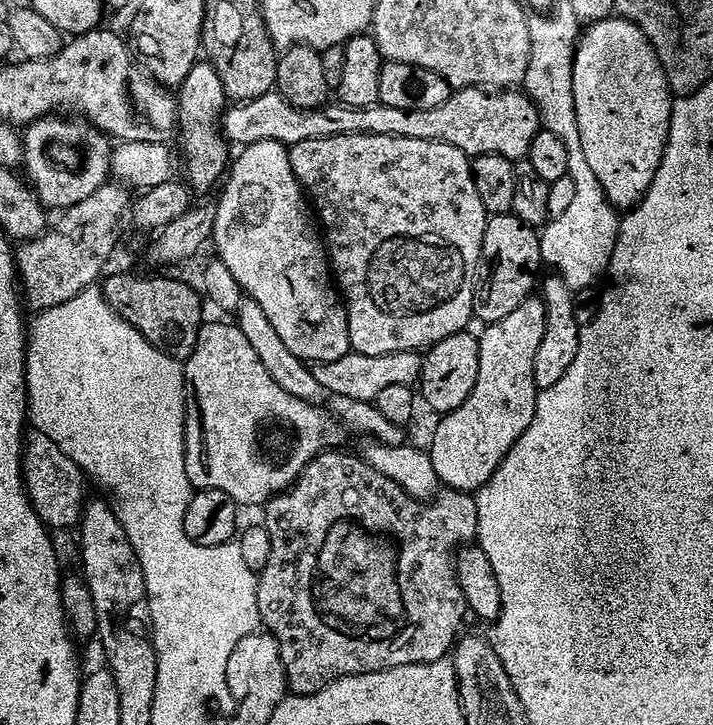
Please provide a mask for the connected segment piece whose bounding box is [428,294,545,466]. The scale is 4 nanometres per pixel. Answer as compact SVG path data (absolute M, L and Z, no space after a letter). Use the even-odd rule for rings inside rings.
M529 294L521 304L514 306L514 310L510 310L510 314L501 320L491 321L485 328L478 338L478 372L472 392L456 410L443 415L432 432L428 445L432 466L488 466L484 462L488 460L488 450L504 450L508 453L533 421L538 391L533 382L534 356L545 333L545 306L541 297Z

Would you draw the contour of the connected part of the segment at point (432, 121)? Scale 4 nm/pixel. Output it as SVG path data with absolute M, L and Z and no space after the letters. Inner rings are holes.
M457 88L438 106L430 110L390 110L392 136L426 138L458 146L473 158L501 155L511 162L523 161L531 140L542 128L541 118L531 98L520 90L500 90L493 94L478 88Z

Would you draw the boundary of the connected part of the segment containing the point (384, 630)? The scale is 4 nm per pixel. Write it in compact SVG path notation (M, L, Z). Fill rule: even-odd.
M373 475L371 477L372 481L361 483L360 489L358 490L358 498L354 501L354 522L349 522L347 518L337 518L334 522L334 526L329 528L321 529L318 526L306 526L305 528L299 529L295 534L284 536L278 542L273 543L269 550L269 558L265 562L265 566L262 569L259 569L258 578L257 578L257 606L258 614L260 615L260 623L266 629L266 632L273 637L277 642L277 648L280 651L281 664L285 666L285 682L287 684L287 691L289 693L295 694L297 696L313 696L318 690L327 688L331 680L343 680L346 676L357 676L362 674L360 668L365 668L367 672L372 671L368 664L384 664L384 660L372 660L372 652L376 652L376 640L380 640L380 636L392 636L392 628L396 628L396 620L400 620L400 580L404 580L404 576L408 576L408 564L414 563L417 557L412 552L412 540L417 539L417 532L412 529L412 503L413 501L409 497L404 495L404 489L398 487L394 481L385 476Z

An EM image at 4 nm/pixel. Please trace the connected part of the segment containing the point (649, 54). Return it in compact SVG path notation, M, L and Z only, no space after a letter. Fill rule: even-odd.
M623 18L615 19L591 21L587 25L589 28L579 33L576 57L572 59L572 90L574 110L579 117L578 138L582 154L586 156L586 166L594 172L594 178L598 180L598 186L604 191L609 204L616 210L627 210L644 196L658 170L666 146L674 100L651 42L636 24Z

